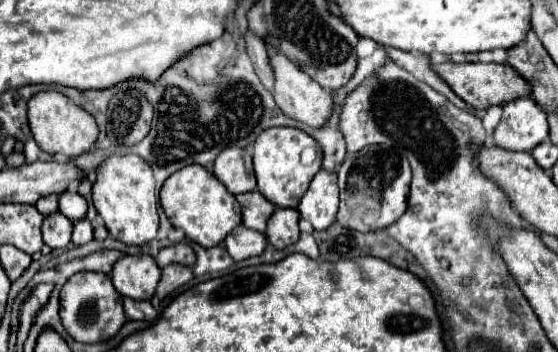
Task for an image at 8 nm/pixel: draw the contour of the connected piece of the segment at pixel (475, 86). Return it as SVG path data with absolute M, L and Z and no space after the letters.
M445 62L445 64L435 64L433 70L453 88L453 92L463 98L469 106L475 110L487 110L491 106L503 106L515 98L521 96L531 96L531 84L519 76L515 70L511 70L509 64L455 64L455 62Z

